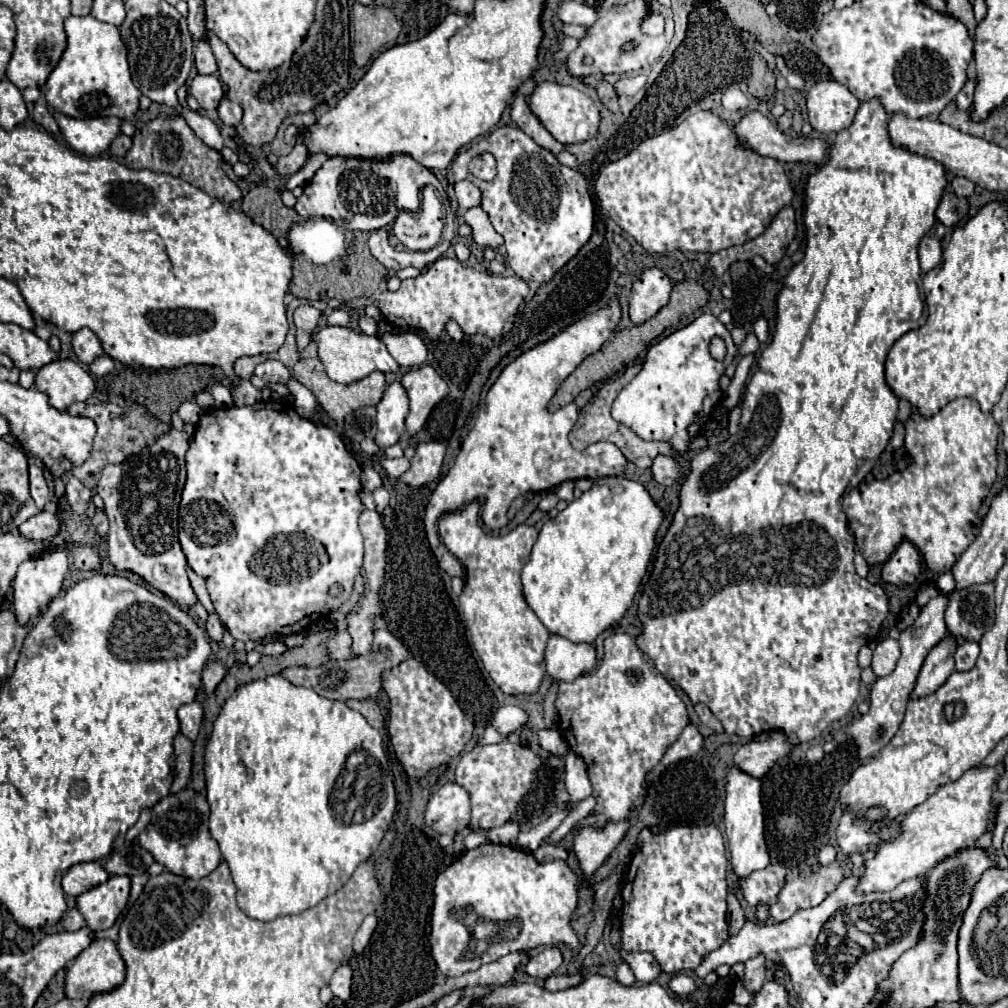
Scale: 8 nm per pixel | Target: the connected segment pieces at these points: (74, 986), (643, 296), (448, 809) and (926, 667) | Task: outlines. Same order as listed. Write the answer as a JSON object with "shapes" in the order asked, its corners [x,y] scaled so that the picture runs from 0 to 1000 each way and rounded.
{"shapes":[[[[93,932],[65,963],[65,989],[89,991],[93,985],[105,985],[123,975],[125,957],[117,945],[117,939],[109,932]]],[[[641,267],[627,283],[625,289],[625,318],[639,320],[649,314],[665,297],[667,281],[659,269]]],[[[440,777],[429,787],[423,801],[423,816],[442,828],[452,828],[466,818],[466,787],[454,777]]],[[[940,630],[921,648],[911,668],[909,680],[903,688],[903,693],[921,691],[942,672],[942,668],[946,666],[946,646],[948,646],[948,632]]]]}

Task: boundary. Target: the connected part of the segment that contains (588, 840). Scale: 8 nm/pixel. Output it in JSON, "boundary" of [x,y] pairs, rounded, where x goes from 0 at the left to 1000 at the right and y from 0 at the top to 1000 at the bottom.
{"boundary":[[[613,814],[613,816],[603,816],[597,824],[591,822],[577,822],[571,832],[569,832],[569,846],[575,854],[575,872],[579,868],[587,868],[609,844],[609,840],[617,834],[619,826],[623,824],[625,814]]]}

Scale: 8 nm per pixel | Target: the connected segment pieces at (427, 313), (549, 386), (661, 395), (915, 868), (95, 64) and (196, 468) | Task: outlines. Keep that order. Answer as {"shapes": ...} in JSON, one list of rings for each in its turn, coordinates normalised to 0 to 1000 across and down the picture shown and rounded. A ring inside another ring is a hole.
{"shapes":[[[[438,255],[427,265],[419,267],[413,277],[399,279],[393,291],[377,291],[377,309],[385,320],[397,326],[421,328],[427,336],[435,336],[442,324],[444,316],[450,316],[460,330],[476,330],[486,336],[498,332],[500,318],[508,316],[520,295],[524,293],[524,283],[516,275],[498,275],[488,271],[476,271],[454,257]]],[[[607,293],[603,303],[571,320],[560,324],[548,336],[534,340],[532,344],[514,352],[504,360],[490,382],[484,386],[480,402],[474,408],[472,420],[458,438],[456,449],[450,463],[433,481],[429,493],[423,501],[423,533],[433,551],[435,561],[448,572],[458,572],[460,564],[456,557],[442,545],[435,533],[435,515],[448,505],[456,505],[470,495],[478,497],[478,517],[485,526],[496,526],[504,521],[502,507],[506,499],[519,489],[537,488],[554,483],[558,477],[569,475],[591,475],[617,471],[623,455],[617,447],[603,438],[593,438],[583,441],[579,447],[567,445],[563,438],[563,428],[573,416],[573,404],[569,400],[546,410],[542,408],[544,398],[556,384],[556,380],[587,350],[591,350],[607,332],[617,313],[613,293]],[[538,458],[538,463],[530,459]]],[[[696,311],[681,324],[665,330],[643,346],[633,372],[613,390],[607,402],[607,414],[625,424],[639,438],[659,438],[675,451],[681,451],[687,438],[683,424],[690,418],[690,412],[696,410],[696,396],[710,388],[718,366],[730,350],[732,344],[728,342],[724,328],[708,313]],[[708,332],[714,332],[722,340],[718,358],[710,358],[702,350],[702,338]]],[[[996,755],[988,759],[968,759],[960,763],[948,777],[940,777],[940,781],[933,781],[917,801],[909,801],[895,813],[895,828],[889,834],[881,834],[871,840],[869,850],[857,854],[857,866],[853,868],[853,886],[865,884],[885,884],[891,876],[919,868],[929,856],[942,852],[944,848],[966,838],[970,830],[974,830],[982,816],[988,818],[990,799],[984,795],[984,779],[990,775],[996,763]]],[[[89,15],[85,17],[67,17],[63,21],[67,35],[65,49],[60,57],[60,63],[52,68],[44,82],[46,102],[71,118],[89,118],[89,116],[107,116],[115,114],[119,118],[129,118],[139,110],[139,88],[131,82],[125,47],[119,39],[115,25],[101,23]]],[[[258,398],[254,402],[242,402],[242,404],[232,402],[226,406],[212,406],[198,416],[196,426],[188,438],[188,445],[185,449],[185,469],[187,469],[187,475],[181,487],[179,515],[177,515],[179,541],[181,541],[181,547],[185,549],[188,564],[202,574],[208,594],[212,598],[212,604],[232,634],[256,636],[256,634],[262,634],[264,630],[284,632],[284,630],[298,628],[308,618],[325,610],[327,606],[333,606],[339,598],[347,594],[351,574],[359,564],[359,553],[361,553],[359,531],[355,525],[355,513],[361,507],[361,501],[357,497],[359,465],[331,426],[298,414],[290,402],[282,402],[282,400],[260,400]],[[329,580],[339,582],[337,592],[327,590]]]]}

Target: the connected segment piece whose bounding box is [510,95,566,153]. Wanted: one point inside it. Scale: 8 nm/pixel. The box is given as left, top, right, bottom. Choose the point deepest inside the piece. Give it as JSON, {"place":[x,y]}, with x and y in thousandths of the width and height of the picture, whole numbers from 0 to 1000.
{"place":[517,114]}

